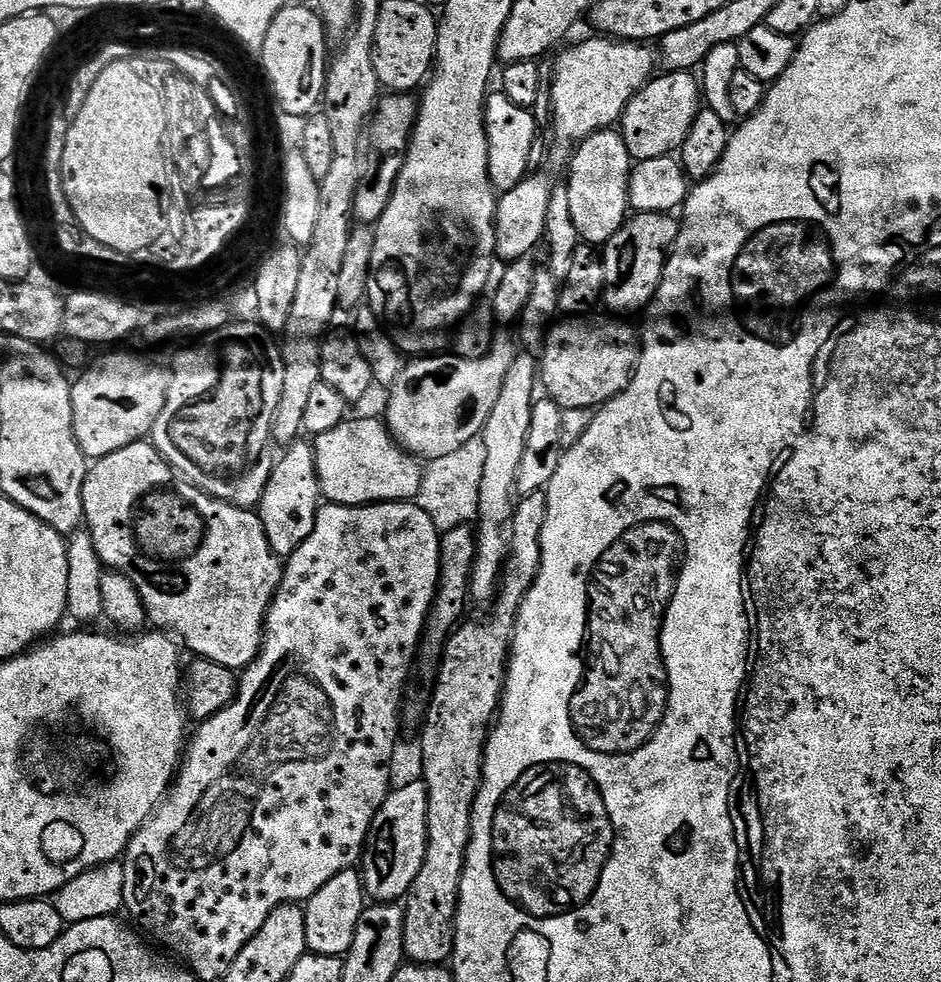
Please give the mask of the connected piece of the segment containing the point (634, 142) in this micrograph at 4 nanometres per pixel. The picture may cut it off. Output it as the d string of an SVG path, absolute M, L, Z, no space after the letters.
M665 71L663 75L649 80L642 91L634 94L618 121L626 150L636 162L679 153L702 107L701 81L692 72Z

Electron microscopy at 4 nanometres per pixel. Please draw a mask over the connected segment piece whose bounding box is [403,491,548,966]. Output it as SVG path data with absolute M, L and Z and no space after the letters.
M547 491L535 492L529 496L520 496L518 503L515 505L512 513L512 523L510 525L510 555L504 565L502 573L502 583L498 589L498 599L491 605L488 620L476 620L473 624L464 622L453 631L448 637L443 649L442 655L438 660L438 671L436 676L436 693L432 696L432 705L428 708L428 721L424 724L424 737L420 740L420 760L424 763L424 773L422 779L428 788L428 849L426 850L426 858L422 862L422 870L418 874L418 878L414 878L412 889L407 894L406 903L403 905L404 910L404 955L413 964L435 964L444 966L451 961L452 958L452 938L456 935L456 901L460 894L460 879L464 873L464 859L468 853L468 839L472 836L472 807L476 801L476 795L480 789L480 777L484 775L484 748L488 744L488 734L493 727L494 721L498 715L498 709L504 694L504 680L508 676L508 658L512 650L512 635L516 629L516 619L518 618L518 610L522 606L525 594L530 590L530 586L536 580L536 575L540 573L540 539L542 538L542 526L544 519L548 513L548 493Z

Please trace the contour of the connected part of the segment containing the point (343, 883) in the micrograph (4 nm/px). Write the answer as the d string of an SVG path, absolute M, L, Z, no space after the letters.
M346 868L330 878L330 882L311 896L304 908L308 952L317 956L347 956L354 942L354 930L358 930L358 918L362 918L365 907L364 878L356 868Z

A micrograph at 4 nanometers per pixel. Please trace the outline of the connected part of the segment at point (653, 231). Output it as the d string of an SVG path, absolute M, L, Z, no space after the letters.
M637 212L629 215L624 225L609 238L607 244L603 245L606 282L602 304L612 311L609 313L643 313L652 303L662 282L668 254L672 251L672 243L680 233L680 225L681 221L667 212Z

